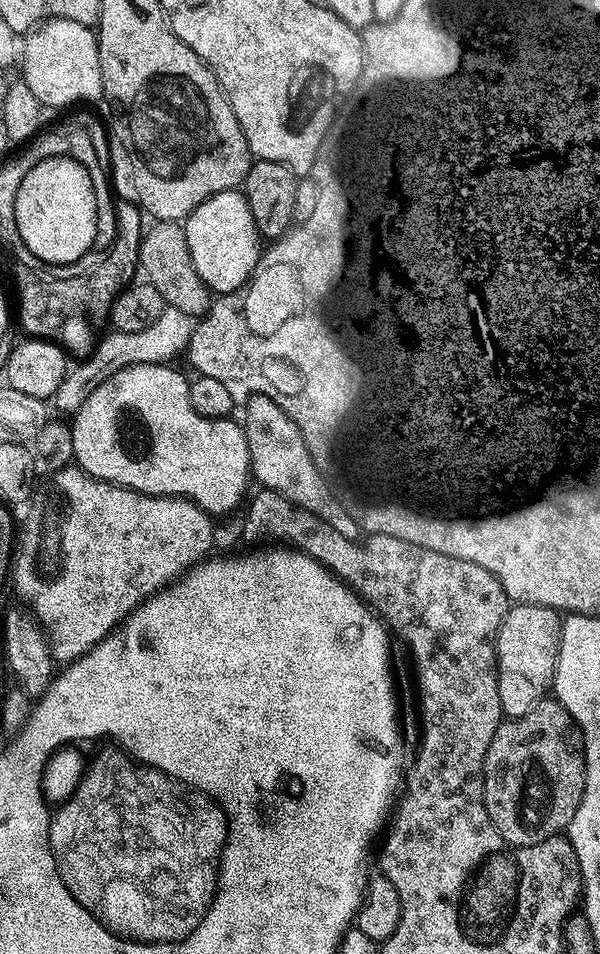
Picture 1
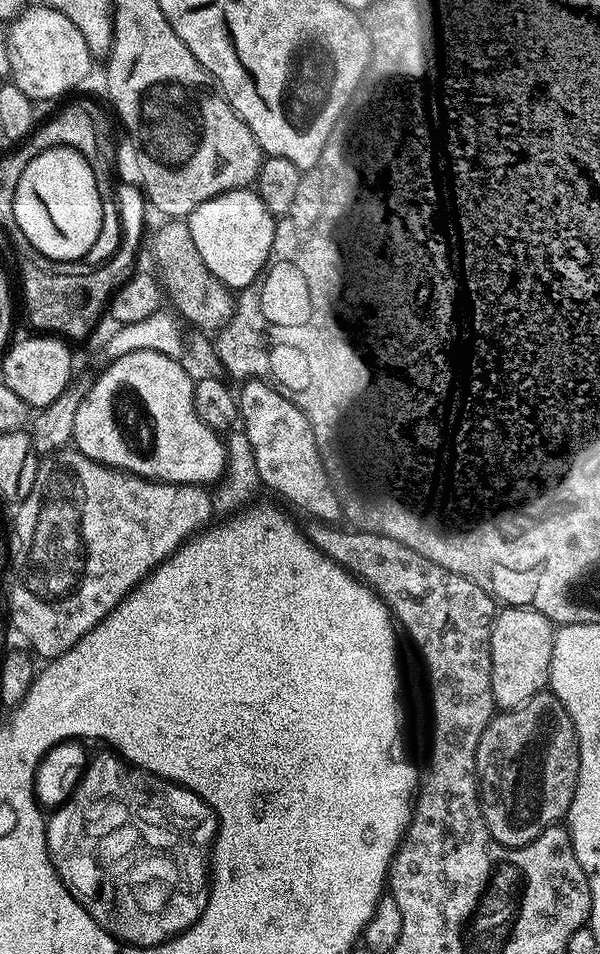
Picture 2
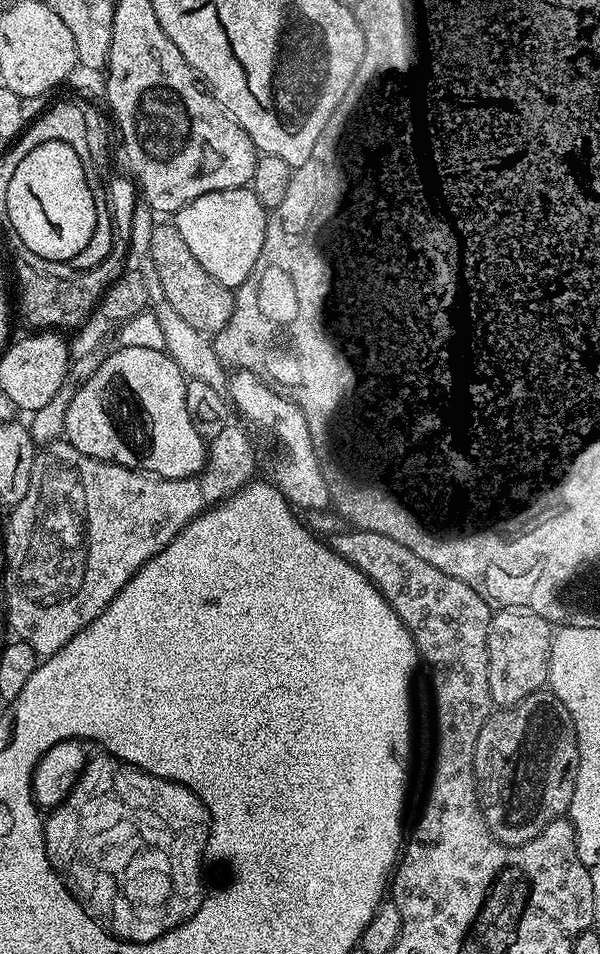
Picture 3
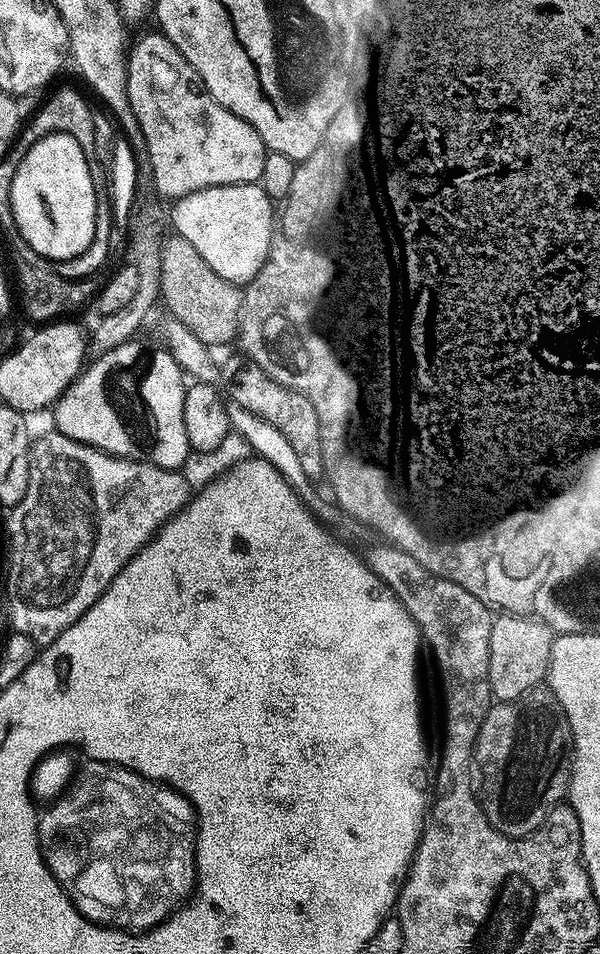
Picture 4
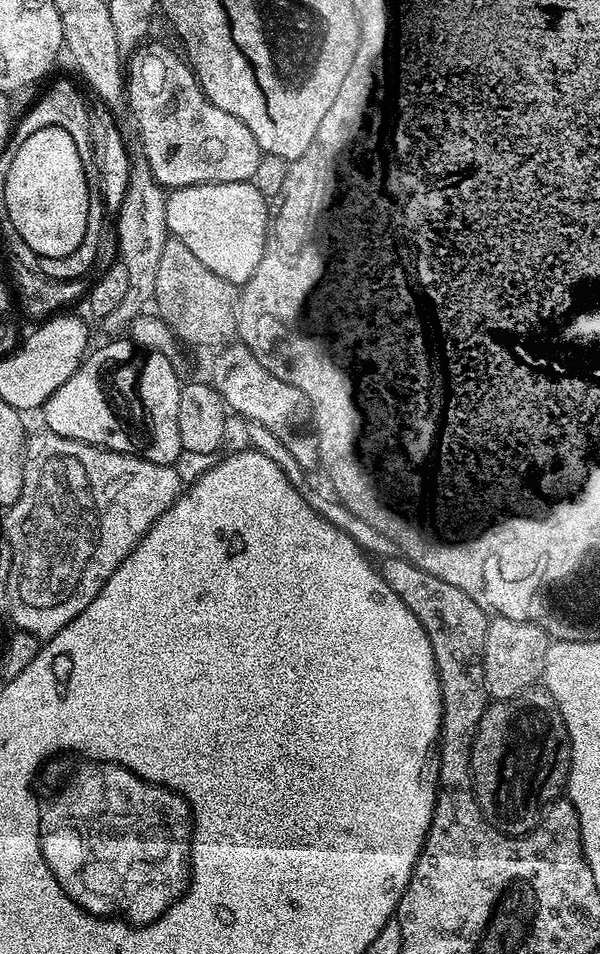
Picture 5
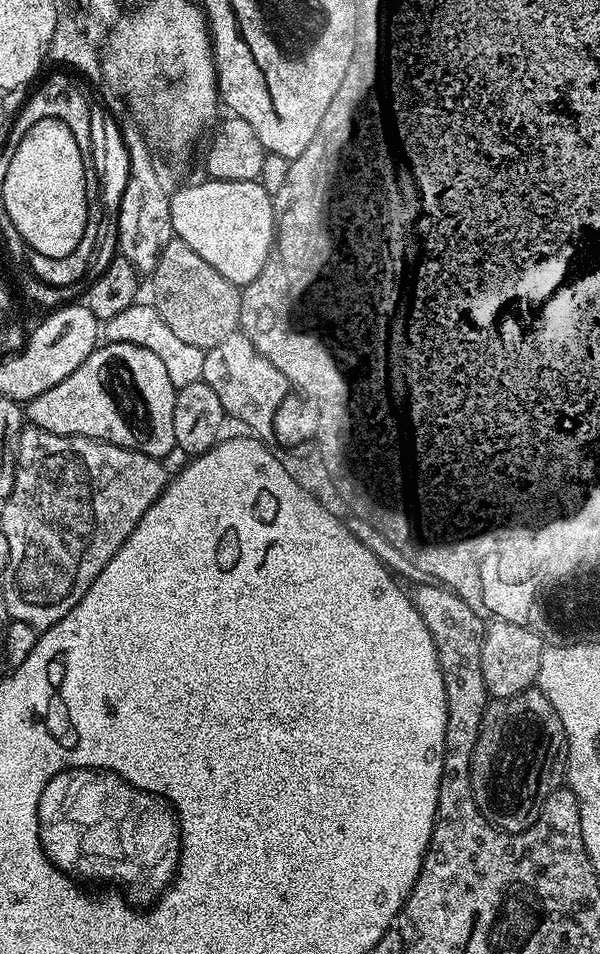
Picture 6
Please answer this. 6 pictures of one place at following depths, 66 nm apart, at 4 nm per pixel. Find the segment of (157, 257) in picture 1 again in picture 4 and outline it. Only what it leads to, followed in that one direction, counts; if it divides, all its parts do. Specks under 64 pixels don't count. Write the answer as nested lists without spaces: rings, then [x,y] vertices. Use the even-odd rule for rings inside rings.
[[[175,232],[161,241],[160,256],[160,298],[163,305],[166,304],[166,310],[209,347],[230,344],[236,337],[240,320],[241,287],[216,274],[194,246]]]

